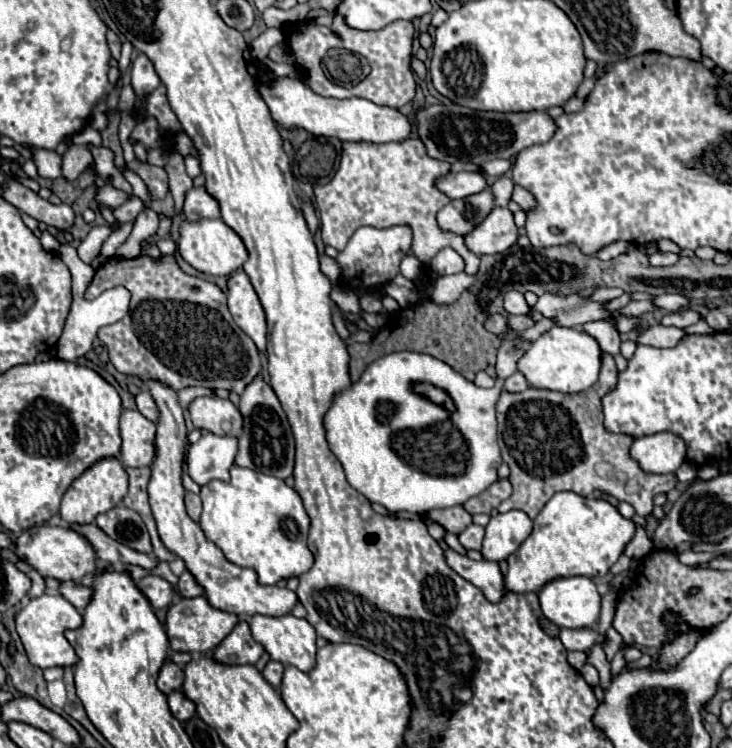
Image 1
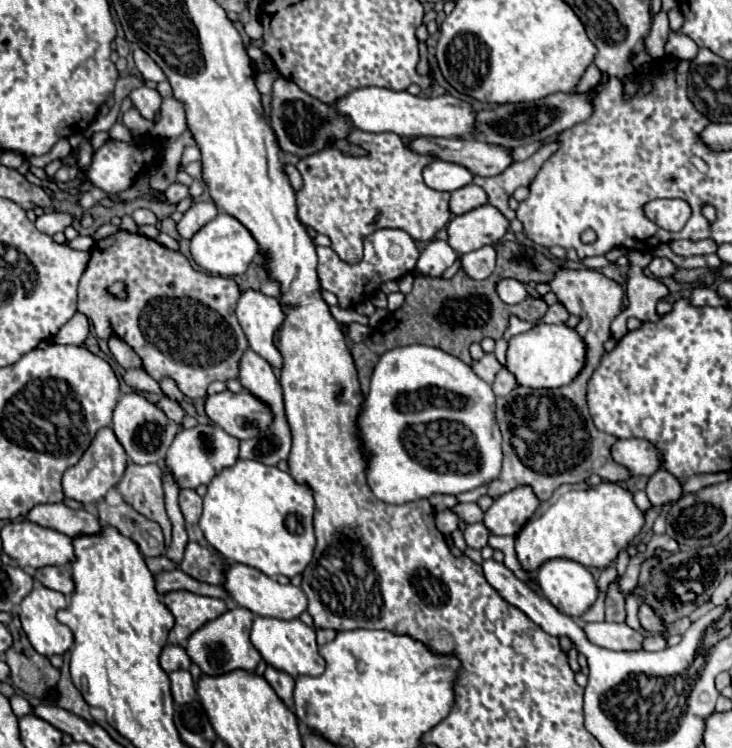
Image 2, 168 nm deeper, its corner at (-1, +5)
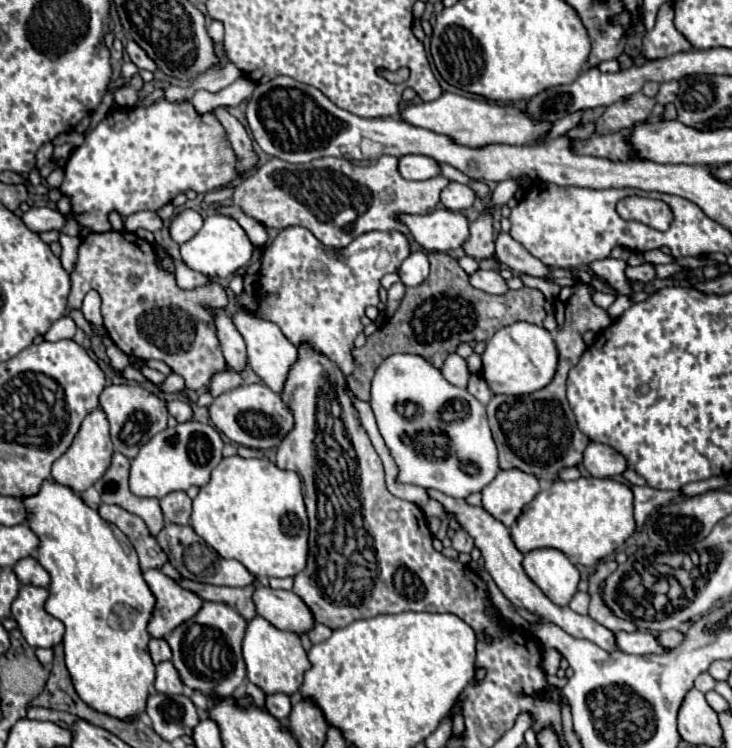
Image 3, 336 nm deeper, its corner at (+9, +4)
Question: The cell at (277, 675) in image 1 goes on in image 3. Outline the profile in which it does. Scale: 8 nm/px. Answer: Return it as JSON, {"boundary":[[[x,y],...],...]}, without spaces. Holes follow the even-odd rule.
{"boundary":[[[272,694],[266,698],[266,710],[280,722],[286,722],[290,716],[290,698],[286,694]]]}

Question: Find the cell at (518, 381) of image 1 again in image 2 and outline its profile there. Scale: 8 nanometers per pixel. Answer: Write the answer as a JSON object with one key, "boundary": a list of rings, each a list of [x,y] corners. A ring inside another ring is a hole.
{"boundary":[[[502,369],[498,375],[496,375],[496,381],[492,383],[492,389],[496,395],[508,395],[514,387],[516,387],[516,377],[508,371],[508,369]]]}

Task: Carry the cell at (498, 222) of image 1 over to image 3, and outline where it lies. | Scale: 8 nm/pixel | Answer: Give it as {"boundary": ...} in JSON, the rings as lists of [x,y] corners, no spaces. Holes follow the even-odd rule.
{"boundary":[[[446,208],[426,214],[398,214],[398,220],[424,250],[450,252],[468,240],[468,220]]]}

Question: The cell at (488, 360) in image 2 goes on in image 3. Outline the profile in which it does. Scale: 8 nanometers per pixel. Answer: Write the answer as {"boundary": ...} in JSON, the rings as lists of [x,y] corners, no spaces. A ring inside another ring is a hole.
{"boundary":[[[450,354],[450,356],[444,360],[440,372],[442,372],[442,376],[444,376],[450,384],[454,384],[454,386],[458,386],[458,388],[464,388],[466,382],[468,382],[468,378],[470,378],[470,372],[468,372],[468,368],[466,368],[466,360],[460,358],[458,354]]]}

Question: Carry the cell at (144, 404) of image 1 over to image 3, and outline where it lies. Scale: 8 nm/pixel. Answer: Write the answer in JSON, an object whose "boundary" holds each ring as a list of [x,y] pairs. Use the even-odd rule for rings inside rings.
{"boundary":[[[172,400],[172,402],[168,402],[168,410],[170,410],[170,414],[172,414],[178,422],[188,422],[188,420],[192,420],[192,408],[190,408],[190,404],[186,404],[186,402],[182,402],[182,400]]]}

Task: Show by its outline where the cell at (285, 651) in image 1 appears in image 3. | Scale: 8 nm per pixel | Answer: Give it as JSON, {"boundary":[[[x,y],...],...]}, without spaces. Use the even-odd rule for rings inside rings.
{"boundary":[[[256,616],[252,622],[248,622],[242,650],[244,650],[246,668],[248,668],[248,676],[246,676],[248,682],[256,684],[266,696],[278,694],[278,692],[292,696],[300,690],[304,672],[310,668],[310,662],[306,658],[306,652],[302,648],[298,634],[278,630],[266,618]]]}

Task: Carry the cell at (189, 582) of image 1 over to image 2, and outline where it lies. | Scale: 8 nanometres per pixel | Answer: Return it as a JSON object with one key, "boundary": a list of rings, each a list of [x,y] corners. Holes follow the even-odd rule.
{"boundary":[[[190,541],[186,545],[186,553],[180,563],[180,569],[192,579],[210,585],[220,585],[224,581],[222,569],[226,569],[226,563],[226,559],[220,553],[208,551],[200,543]]]}

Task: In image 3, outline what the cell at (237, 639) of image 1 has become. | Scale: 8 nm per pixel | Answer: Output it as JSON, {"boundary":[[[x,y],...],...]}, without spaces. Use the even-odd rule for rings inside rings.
{"boundary":[[[204,602],[192,618],[176,626],[166,636],[166,642],[172,648],[172,664],[184,686],[206,694],[210,700],[230,698],[246,678],[246,664],[242,658],[246,624],[248,622],[234,608],[220,602]]]}

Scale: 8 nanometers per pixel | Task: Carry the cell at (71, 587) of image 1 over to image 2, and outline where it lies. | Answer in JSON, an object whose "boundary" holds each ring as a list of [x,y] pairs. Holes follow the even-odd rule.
{"boundary":[[[60,565],[60,567],[44,567],[38,569],[34,575],[44,587],[54,589],[66,597],[70,597],[74,593],[74,581],[70,575],[70,567],[68,565]]]}

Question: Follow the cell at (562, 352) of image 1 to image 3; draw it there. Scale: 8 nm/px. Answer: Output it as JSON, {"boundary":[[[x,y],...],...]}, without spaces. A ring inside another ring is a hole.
{"boundary":[[[514,322],[510,326],[500,328],[488,342],[482,352],[482,378],[494,394],[532,394],[540,390],[554,378],[554,370],[558,366],[558,350],[550,332],[542,326],[530,322]]]}

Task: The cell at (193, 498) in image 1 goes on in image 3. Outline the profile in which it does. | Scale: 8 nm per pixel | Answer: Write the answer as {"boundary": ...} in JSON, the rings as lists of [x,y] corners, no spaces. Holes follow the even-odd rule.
{"boundary":[[[170,492],[160,500],[164,518],[174,524],[188,526],[190,524],[190,512],[192,512],[192,500],[186,492]]]}

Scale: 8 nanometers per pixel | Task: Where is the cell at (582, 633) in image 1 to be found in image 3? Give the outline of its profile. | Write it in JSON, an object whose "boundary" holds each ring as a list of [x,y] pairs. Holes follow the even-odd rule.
{"boundary":[[[636,630],[634,634],[628,632],[616,632],[618,648],[626,654],[664,654],[668,648],[664,648],[658,638],[650,632]]]}

